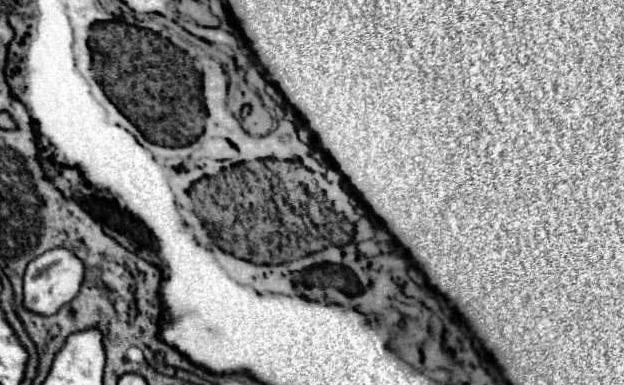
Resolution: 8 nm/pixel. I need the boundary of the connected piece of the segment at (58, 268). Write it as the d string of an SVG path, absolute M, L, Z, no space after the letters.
M53 248L37 256L29 262L23 276L23 308L43 316L55 314L63 304L71 302L77 296L83 282L83 270L83 262L65 248Z

